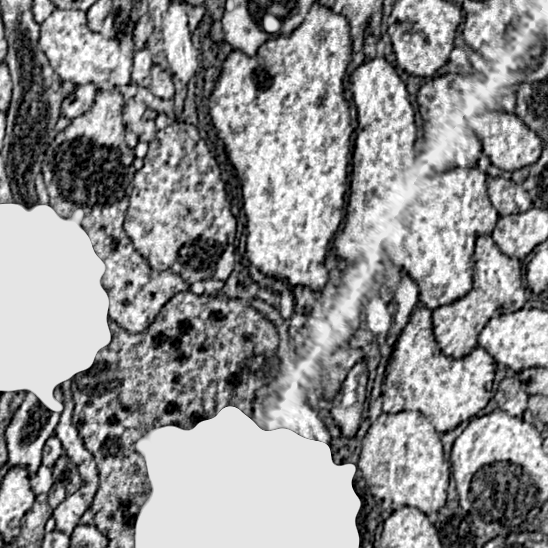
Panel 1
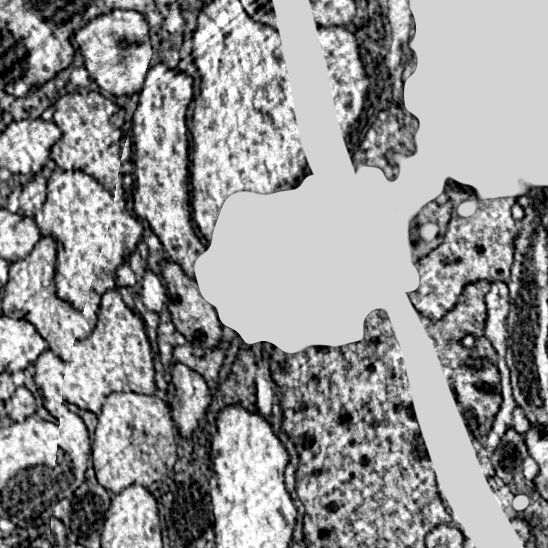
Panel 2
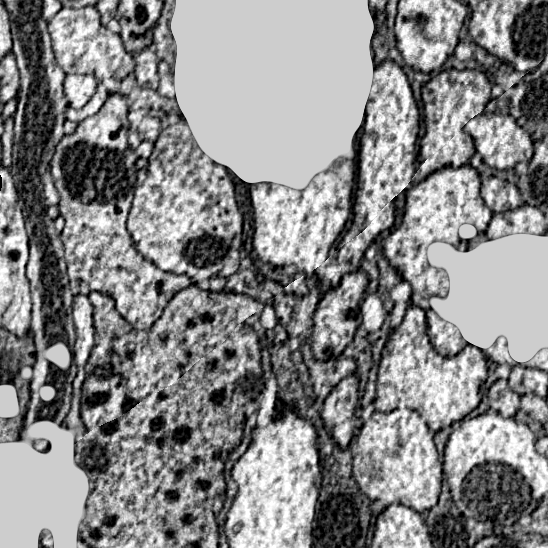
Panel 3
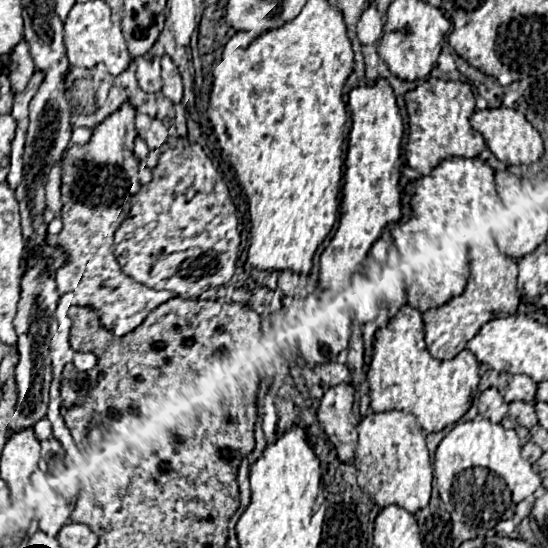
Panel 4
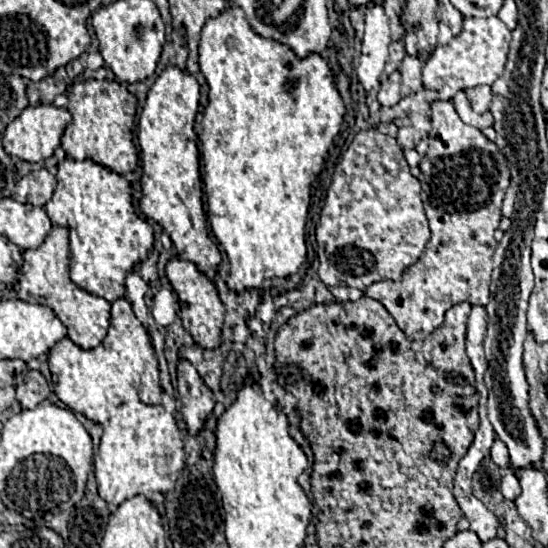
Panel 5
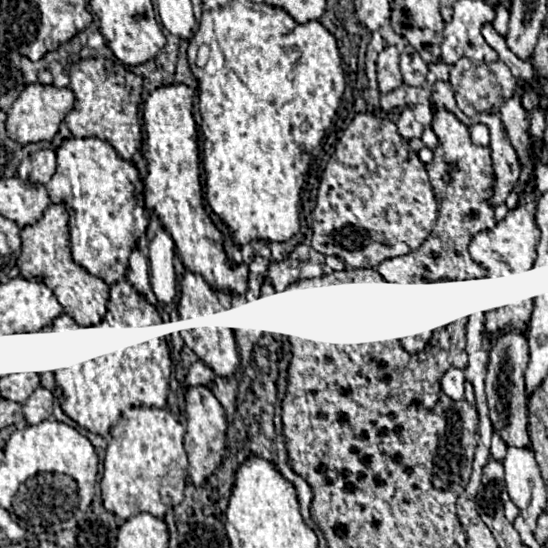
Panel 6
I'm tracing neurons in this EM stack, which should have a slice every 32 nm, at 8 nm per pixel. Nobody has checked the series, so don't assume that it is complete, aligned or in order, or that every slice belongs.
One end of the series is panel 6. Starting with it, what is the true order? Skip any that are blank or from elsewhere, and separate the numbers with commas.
6, 4, 2, 3, 5, 1

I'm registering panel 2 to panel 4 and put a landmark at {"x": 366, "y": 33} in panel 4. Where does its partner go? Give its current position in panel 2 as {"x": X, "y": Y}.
{"x": 176, "y": 22}

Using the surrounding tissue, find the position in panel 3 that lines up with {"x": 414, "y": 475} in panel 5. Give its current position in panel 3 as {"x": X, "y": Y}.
{"x": 122, "y": 484}

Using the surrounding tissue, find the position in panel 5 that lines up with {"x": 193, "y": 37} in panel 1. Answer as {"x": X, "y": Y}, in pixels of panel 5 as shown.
{"x": 358, "y": 44}

